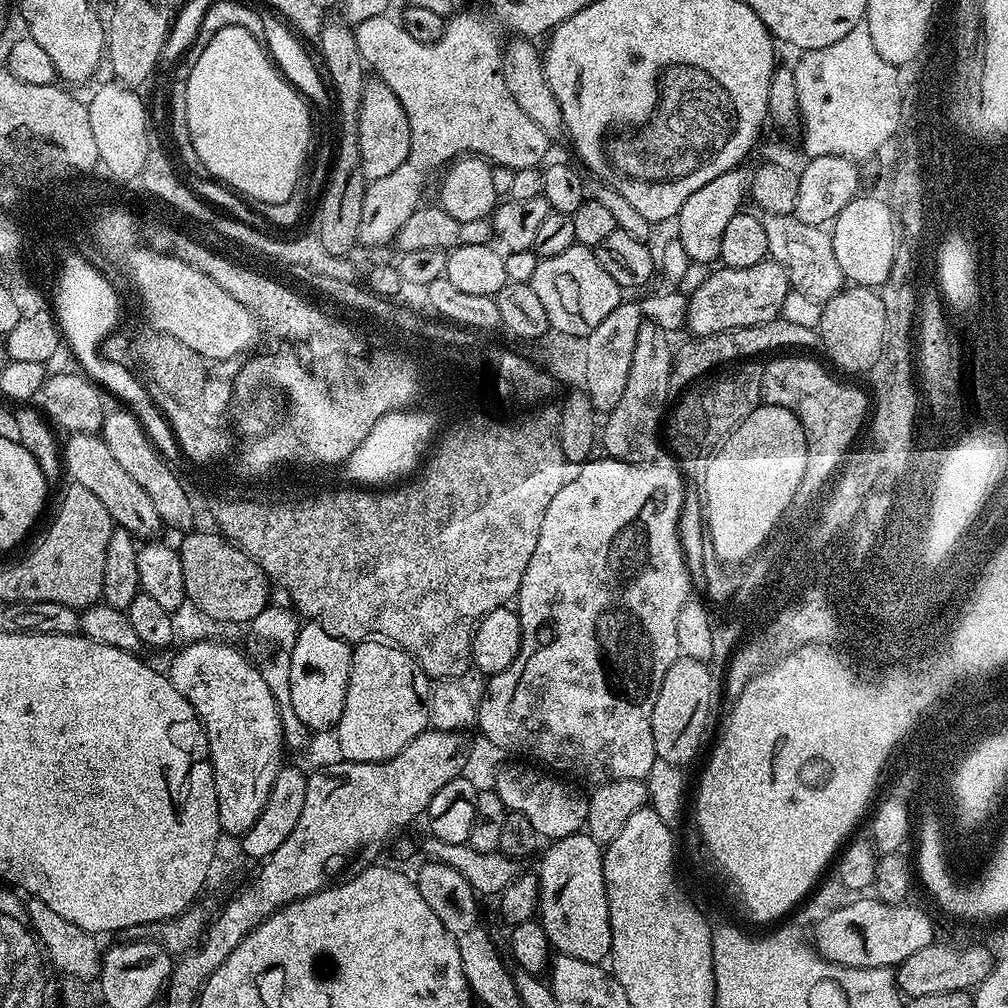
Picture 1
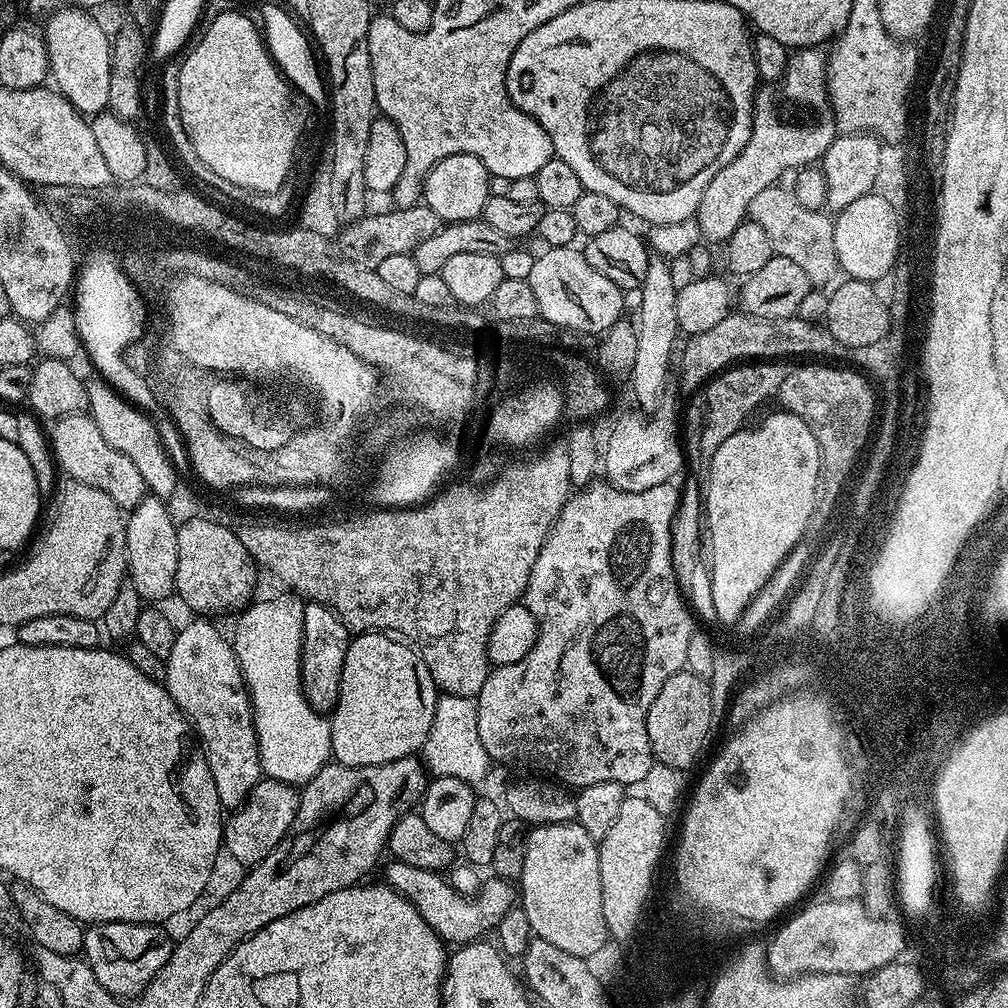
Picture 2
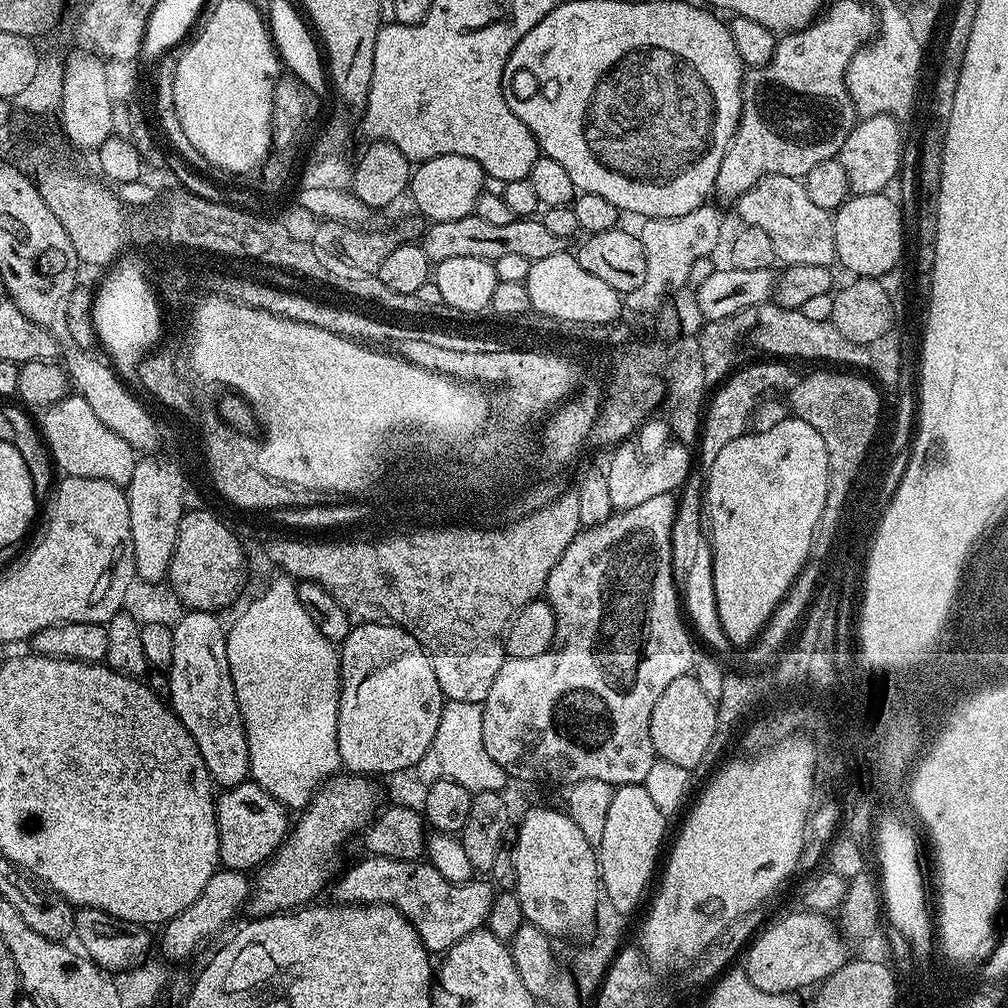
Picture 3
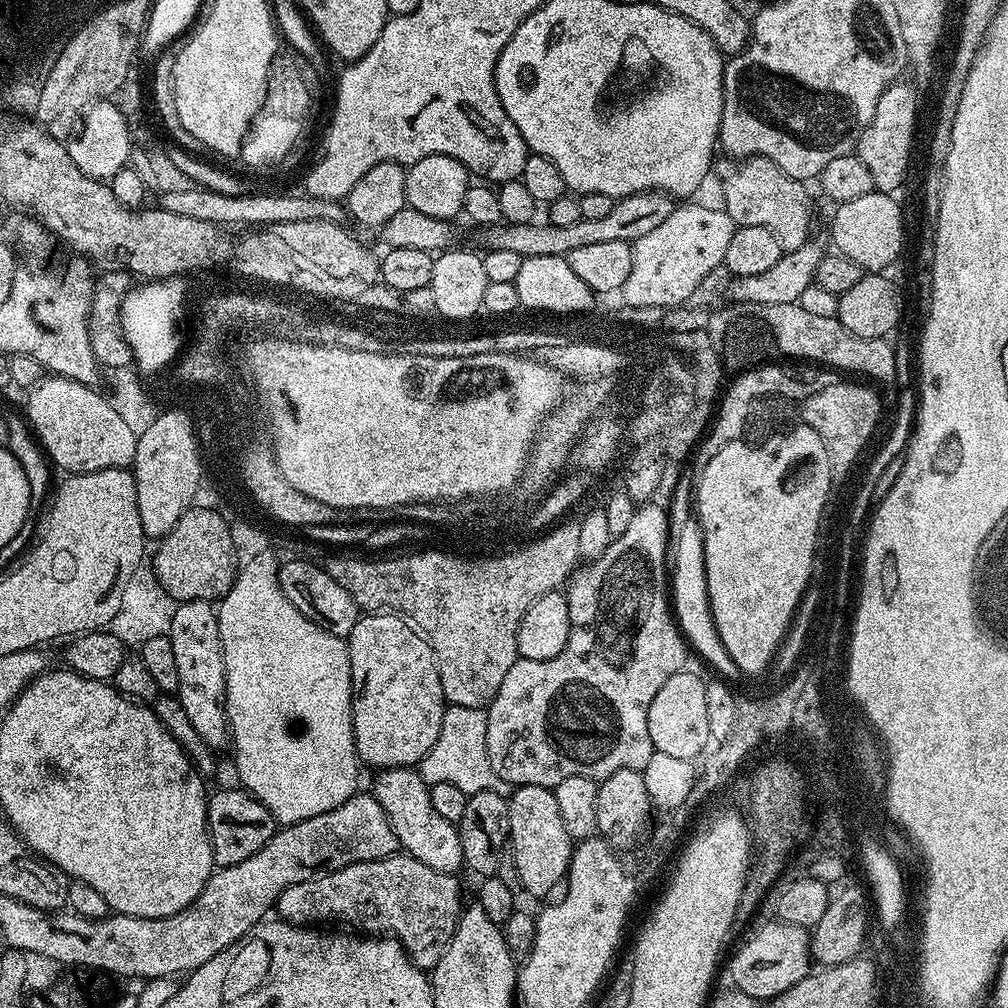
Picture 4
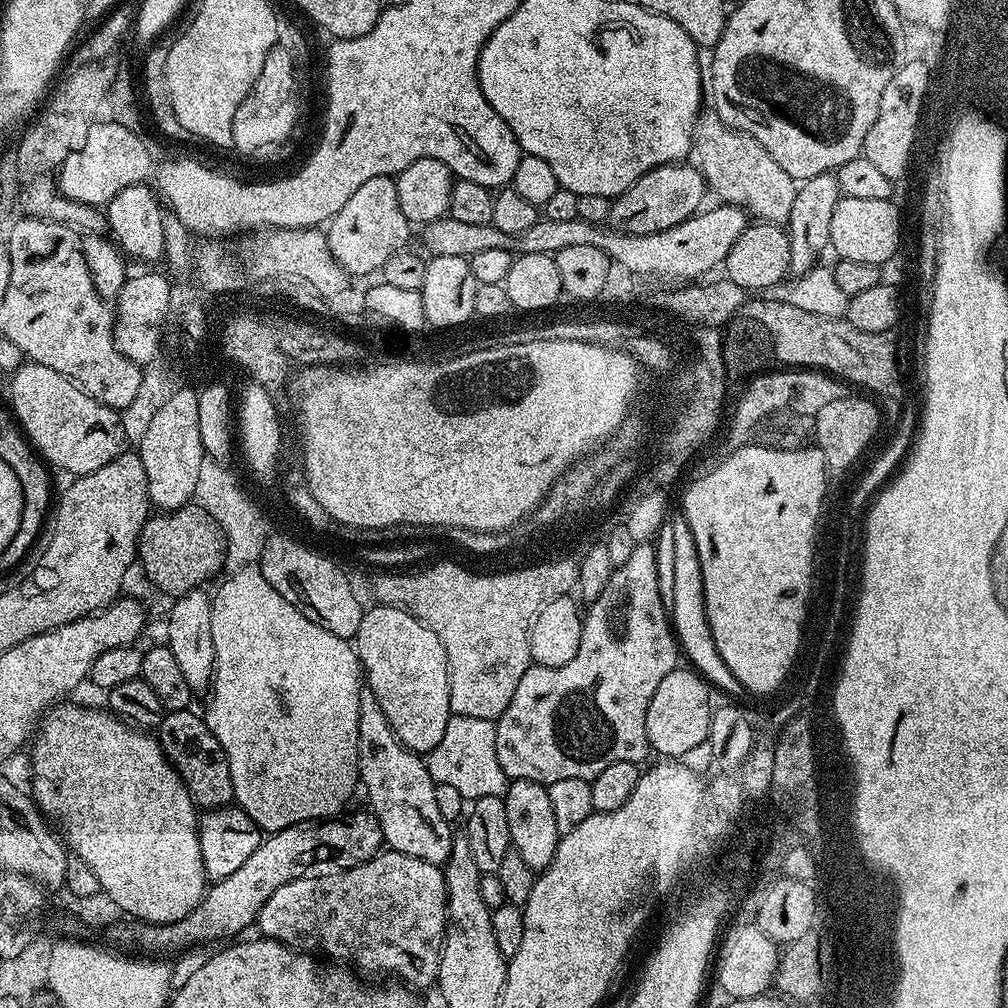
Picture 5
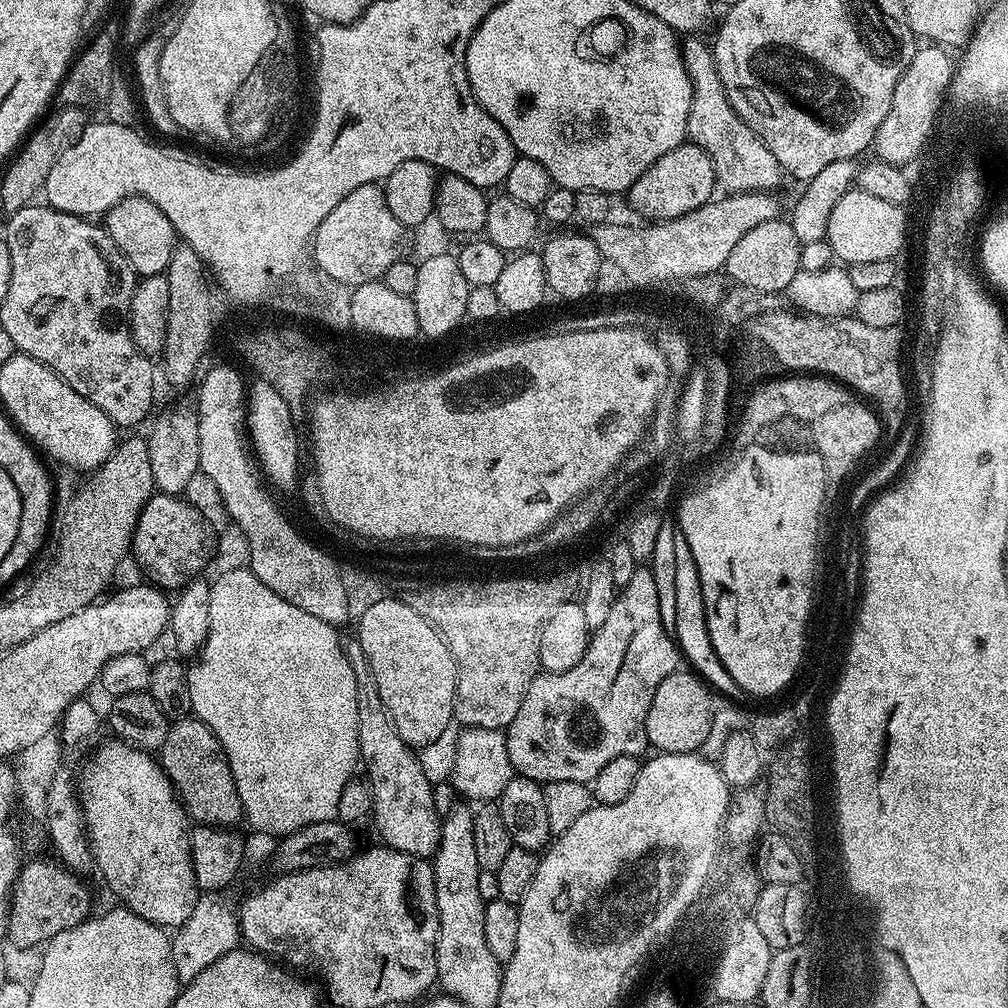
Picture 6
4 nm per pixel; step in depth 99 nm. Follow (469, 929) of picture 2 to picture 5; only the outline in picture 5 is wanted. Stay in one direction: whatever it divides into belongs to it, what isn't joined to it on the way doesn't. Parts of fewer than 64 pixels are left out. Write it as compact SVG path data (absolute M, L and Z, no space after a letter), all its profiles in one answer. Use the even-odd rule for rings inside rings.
M381 850L366 862L354 866L350 870L342 870L338 874L330 874L322 878L298 878L294 882L286 882L279 890L274 890L270 898L262 906L262 910L256 916L255 927L260 928L259 935L269 940L277 940L288 948L295 948L309 954L320 954L324 951L325 957L336 962L343 962L351 966L357 973L364 972L389 972L389 977L411 986L413 989L421 990L427 984L435 985L440 975L440 950L444 947L444 929L448 926L448 899L446 898L446 886L444 885L444 874L439 864L431 864L420 858L411 857L410 854L398 853L391 850Z

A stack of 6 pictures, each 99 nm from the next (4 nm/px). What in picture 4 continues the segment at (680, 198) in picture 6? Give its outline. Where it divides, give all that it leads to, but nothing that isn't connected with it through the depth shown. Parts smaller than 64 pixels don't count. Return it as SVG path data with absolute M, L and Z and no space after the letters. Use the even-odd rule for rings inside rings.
M639 192L633 196L619 197L613 203L606 218L586 218L574 222L574 226L554 226L547 222L531 224L491 224L486 229L487 251L510 250L519 256L562 256L567 257L570 250L591 246L598 242L633 242L642 234L649 233L669 218L674 207L673 197L663 192Z

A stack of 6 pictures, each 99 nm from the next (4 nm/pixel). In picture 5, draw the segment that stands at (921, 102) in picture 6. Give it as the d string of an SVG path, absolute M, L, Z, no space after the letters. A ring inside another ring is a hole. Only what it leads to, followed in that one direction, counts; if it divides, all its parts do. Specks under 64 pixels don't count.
M911 64L911 67L900 67L898 74L890 78L886 90L882 90L882 102L878 106L878 118L874 126L870 126L870 134L866 134L866 142L862 155L870 158L882 174L892 181L899 178L905 169L905 156L908 154L909 140L912 140L912 129L916 123L917 108L920 105L921 92L924 92L925 74L927 65Z

